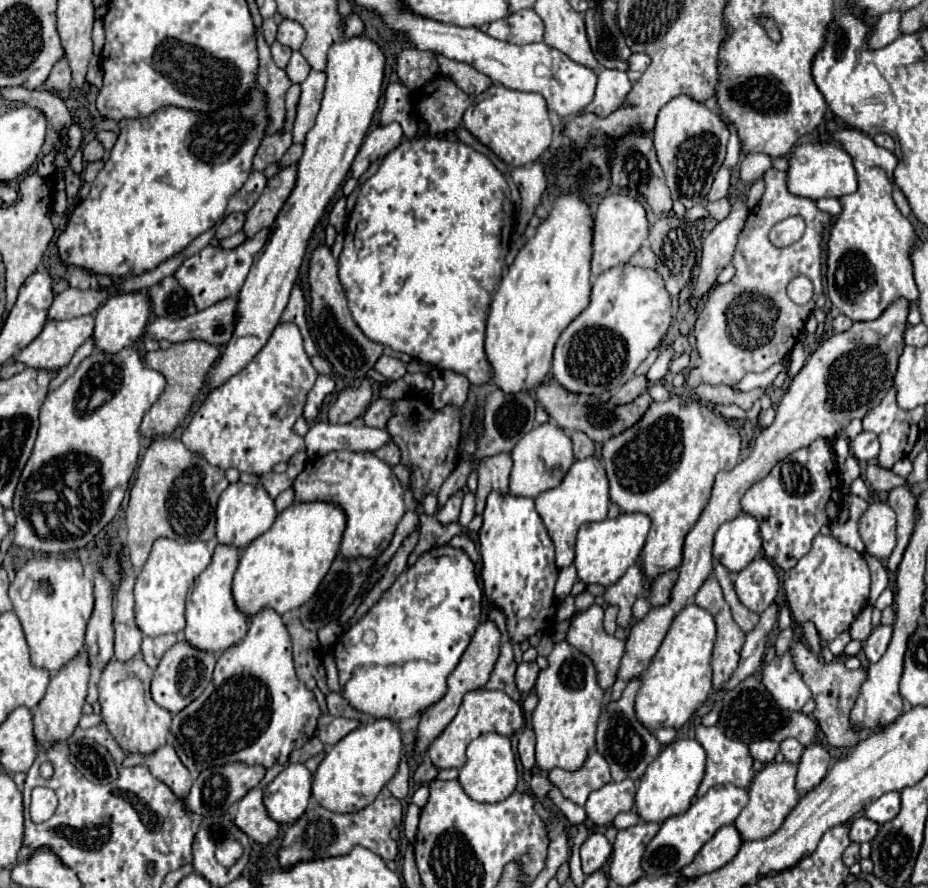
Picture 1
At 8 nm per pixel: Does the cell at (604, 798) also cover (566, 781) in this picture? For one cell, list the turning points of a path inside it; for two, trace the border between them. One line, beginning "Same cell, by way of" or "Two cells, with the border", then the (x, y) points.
Two cells, with the border (584, 807), (588, 801), (588, 796), (592, 792), (599, 790), (611, 781)

